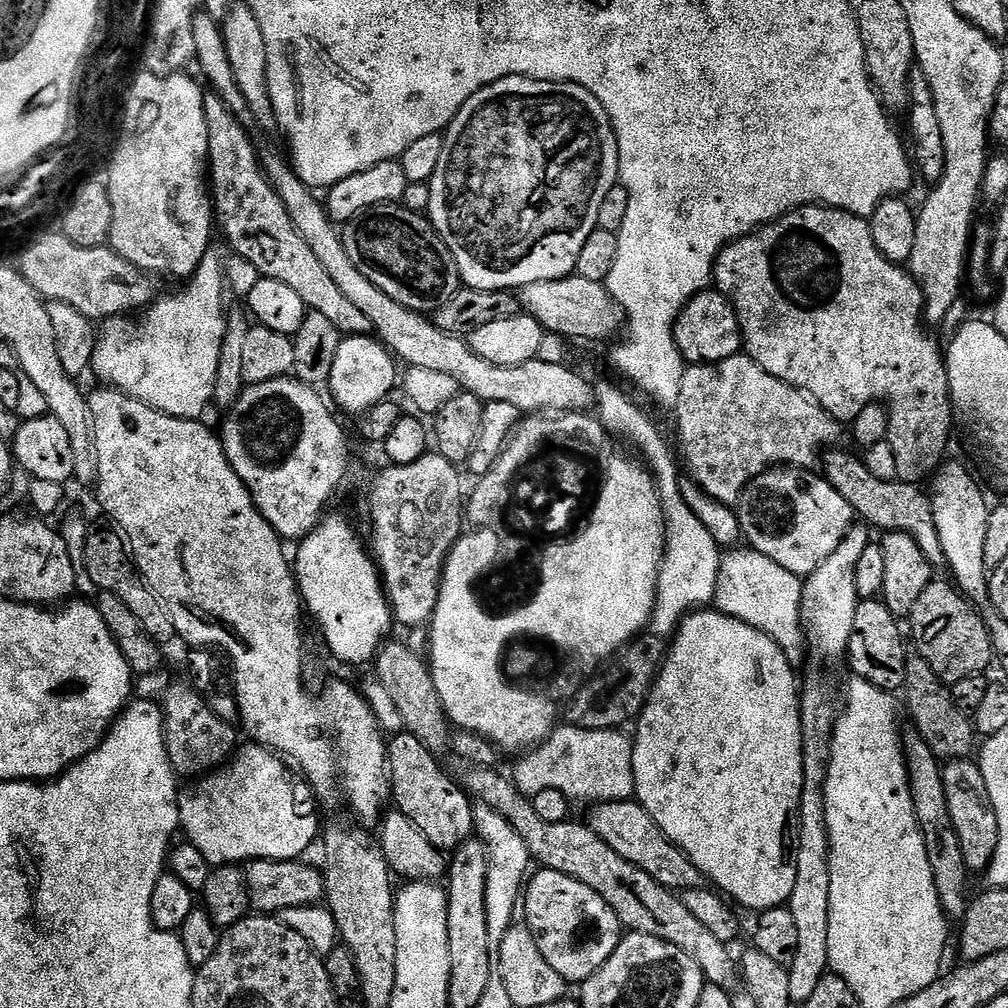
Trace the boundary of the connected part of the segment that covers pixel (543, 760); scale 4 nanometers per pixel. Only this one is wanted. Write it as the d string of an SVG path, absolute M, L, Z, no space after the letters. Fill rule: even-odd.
M557 726L545 740L541 740L535 748L525 751L517 759L521 760L517 762L516 769L510 772L510 779L516 785L517 791L527 798L537 796L542 790L562 790L562 794L566 794L569 801L576 803L577 800L578 803L584 804L583 806L631 800L636 795L632 769L632 740L624 737L624 734L620 730L595 732L585 728Z

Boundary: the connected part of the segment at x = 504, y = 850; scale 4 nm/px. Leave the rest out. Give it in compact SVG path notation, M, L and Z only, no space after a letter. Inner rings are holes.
M479 803L473 807L472 824L477 839L484 845L489 856L485 896L487 950L492 965L498 966L501 962L502 938L508 933L509 928L513 927L512 914L515 910L517 913L518 905L521 903L522 885L527 877L526 870L530 867L531 857L517 832L487 805Z

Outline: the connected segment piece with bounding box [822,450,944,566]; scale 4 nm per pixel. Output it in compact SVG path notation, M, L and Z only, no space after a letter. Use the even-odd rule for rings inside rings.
M828 450L823 453L824 472L822 476L828 481L830 487L838 490L842 498L846 498L846 502L850 502L853 513L859 519L861 516L865 520L861 521L873 529L876 527L884 532L904 532L907 536L912 536L931 565L943 565L944 551L942 542L938 538L938 530L934 526L934 510L929 493L923 487L915 484L902 484L892 478L879 480L874 473L868 472L856 457L848 452L836 451L840 450Z

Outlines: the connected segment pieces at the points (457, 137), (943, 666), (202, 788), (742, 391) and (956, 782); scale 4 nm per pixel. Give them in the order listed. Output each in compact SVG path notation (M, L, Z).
M507 76L486 86L478 94L474 94L474 98L470 98L466 106L458 110L458 114L443 133L442 139L444 141L442 158L438 161L438 170L434 170L426 188L428 191L426 215L431 220L432 227L442 238L442 242L450 250L456 268L460 272L461 281L467 287L478 290L506 292L525 288L534 282L550 282L573 275L582 245L597 228L598 210L602 206L602 198L606 198L606 193L620 178L618 142L602 102L598 102L594 94L590 94L577 84L565 84L554 80L532 80L528 76Z
M933 579L932 583L926 586L926 590L922 590L918 602L914 602L912 607L910 621L912 620L912 636L916 639L917 650L915 651L918 656L929 664L938 679L951 686L962 678L987 673L989 671L987 669L988 663L991 665L994 657L992 654L992 633L984 624L983 615L947 579L945 580Z
M259 746L248 747L252 748L242 749L243 747L241 747L223 766L209 772L207 776L199 777L195 782L189 783L192 785L190 785L185 792L183 789L178 796L178 803L180 806L180 828L182 829L182 832L185 832L185 834L188 835L185 837L187 837L190 843L194 846L198 846L198 850L202 850L202 854L207 858L209 865L212 866L236 866L241 862L247 862L249 860L295 860L303 857L303 852L306 851L315 840L317 843L318 833L322 828L322 823L320 824L319 818L316 817L318 801L313 793L312 787L308 785L308 782L304 779L303 775L293 771L277 753Z
M746 354L726 358L720 364L701 364L685 367L682 386L678 386L676 413L676 440L680 443L678 456L688 467L687 474L693 484L703 490L710 499L729 506L740 502L744 488L756 476L769 468L783 466L808 470L821 459L825 450L840 440L841 421L834 419L816 399L799 388L790 386L762 370Z
M968 758L949 759L943 765L946 806L950 810L954 834L958 834L958 846L962 846L962 858L966 866L973 873L983 873L991 865L998 844L998 818L988 797L981 765L971 764L970 761Z

